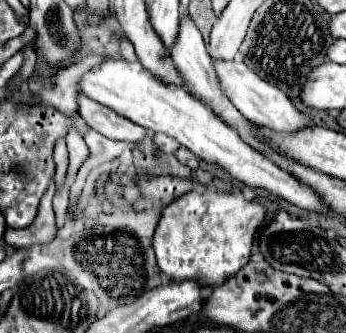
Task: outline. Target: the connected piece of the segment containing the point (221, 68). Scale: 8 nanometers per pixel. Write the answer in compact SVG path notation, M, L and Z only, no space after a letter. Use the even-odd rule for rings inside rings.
M214 61L214 69L220 77L222 89L228 95L228 99L234 103L234 107L252 123L260 125L260 127L268 127L272 131L280 131L280 133L292 133L292 131L302 131L304 127L312 127L314 121L308 121L306 115L302 115L294 103L290 101L290 97L280 91L278 87L266 83L264 79L260 79L252 69L246 67L246 63L242 61Z

